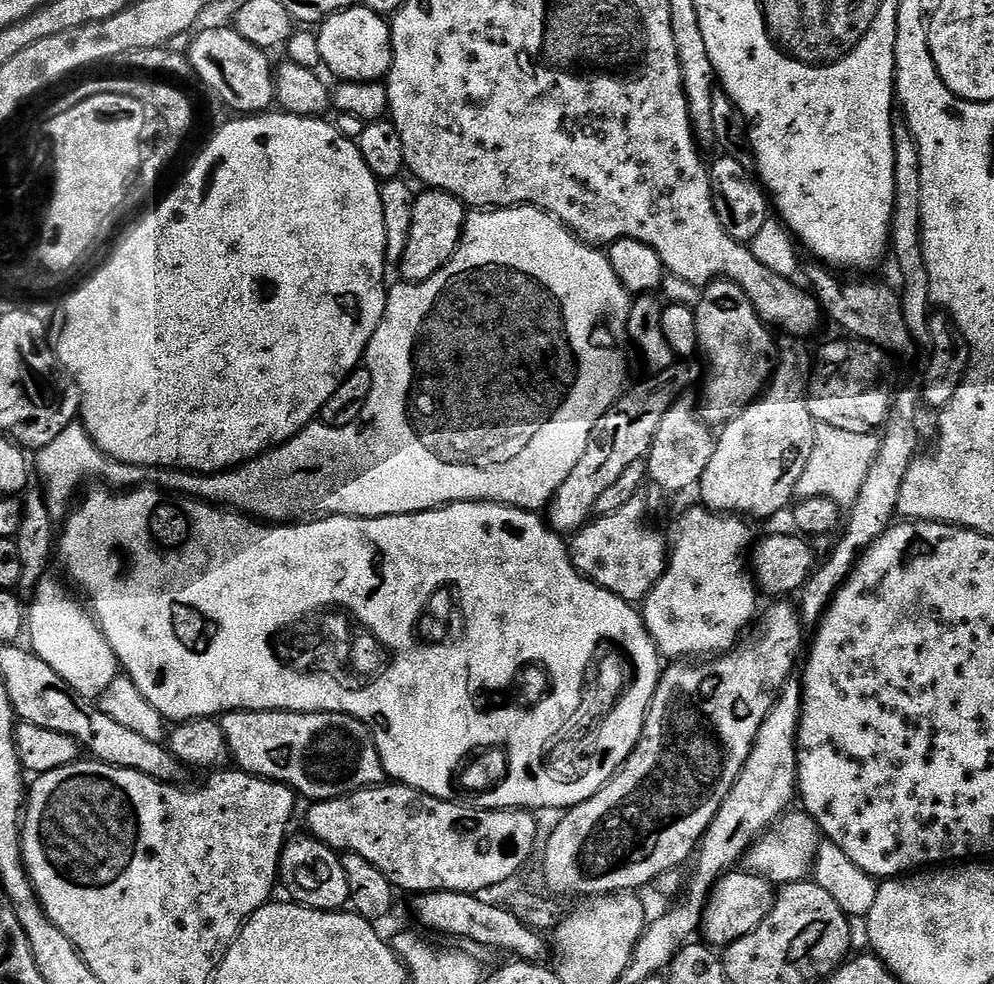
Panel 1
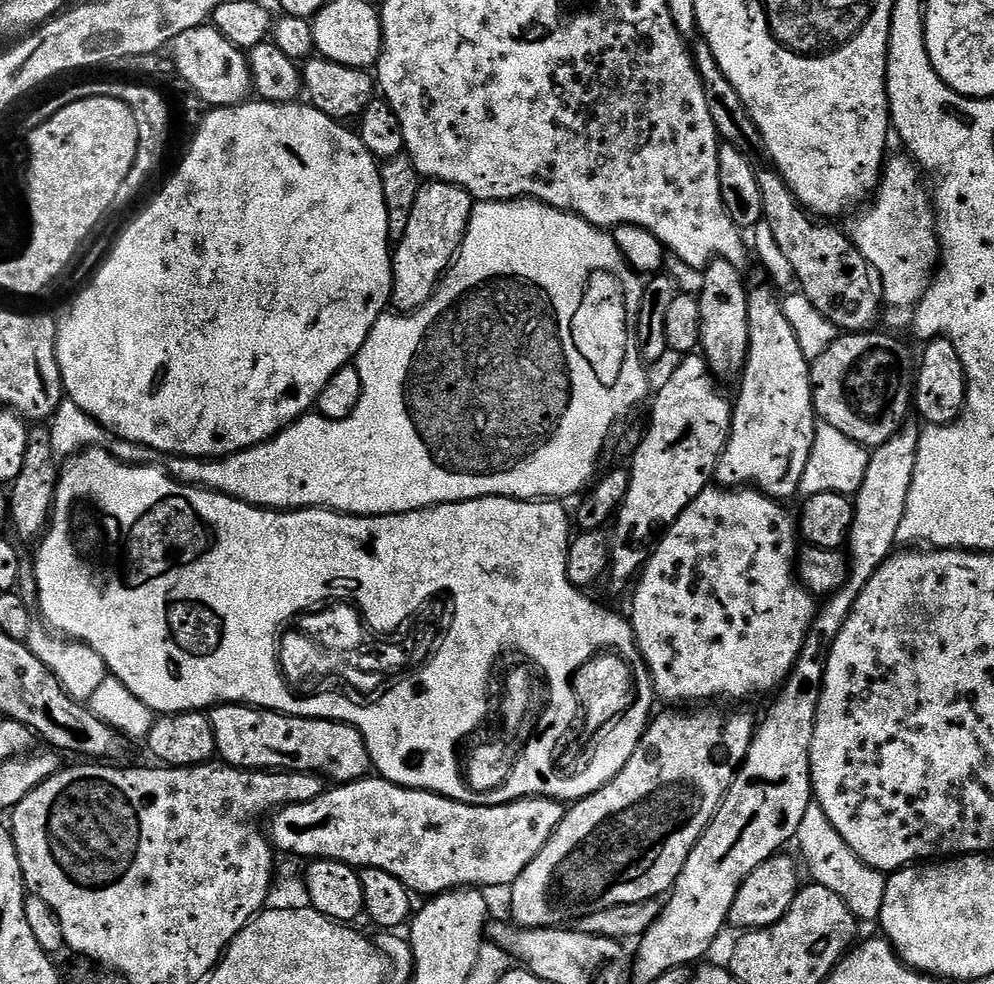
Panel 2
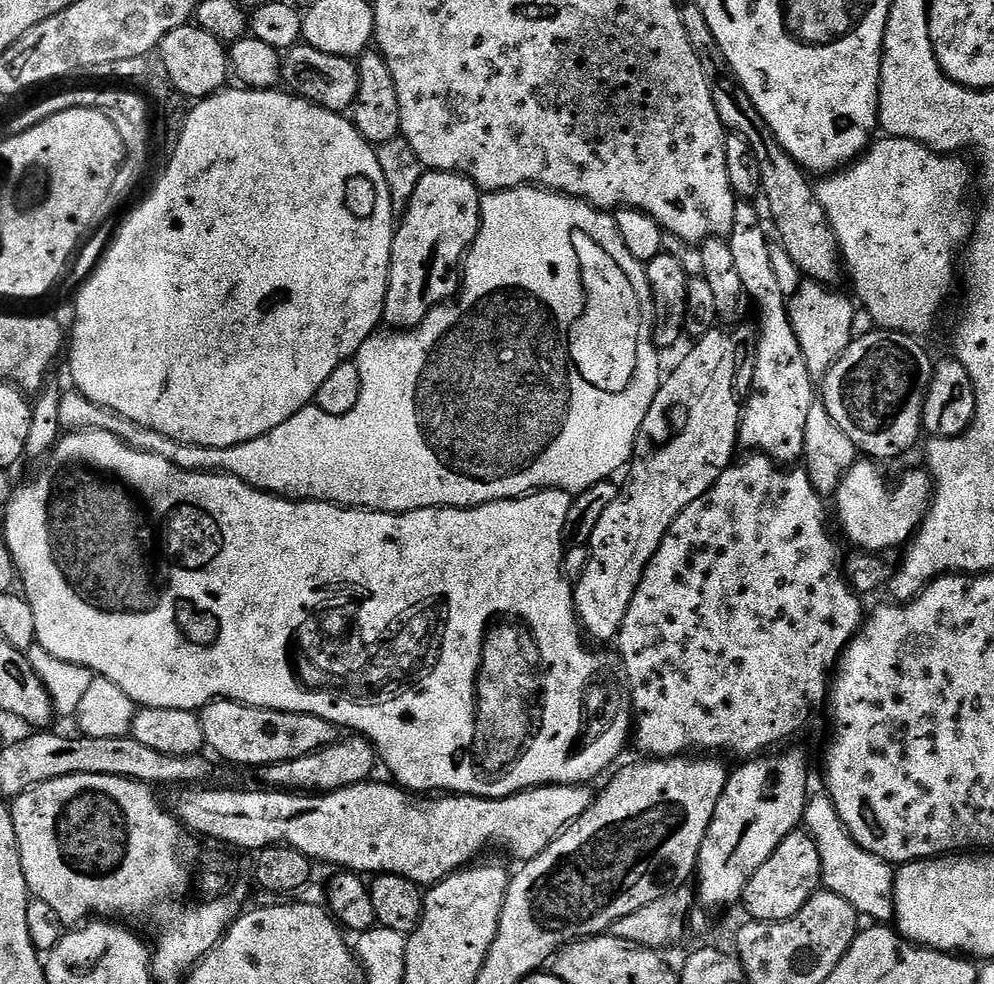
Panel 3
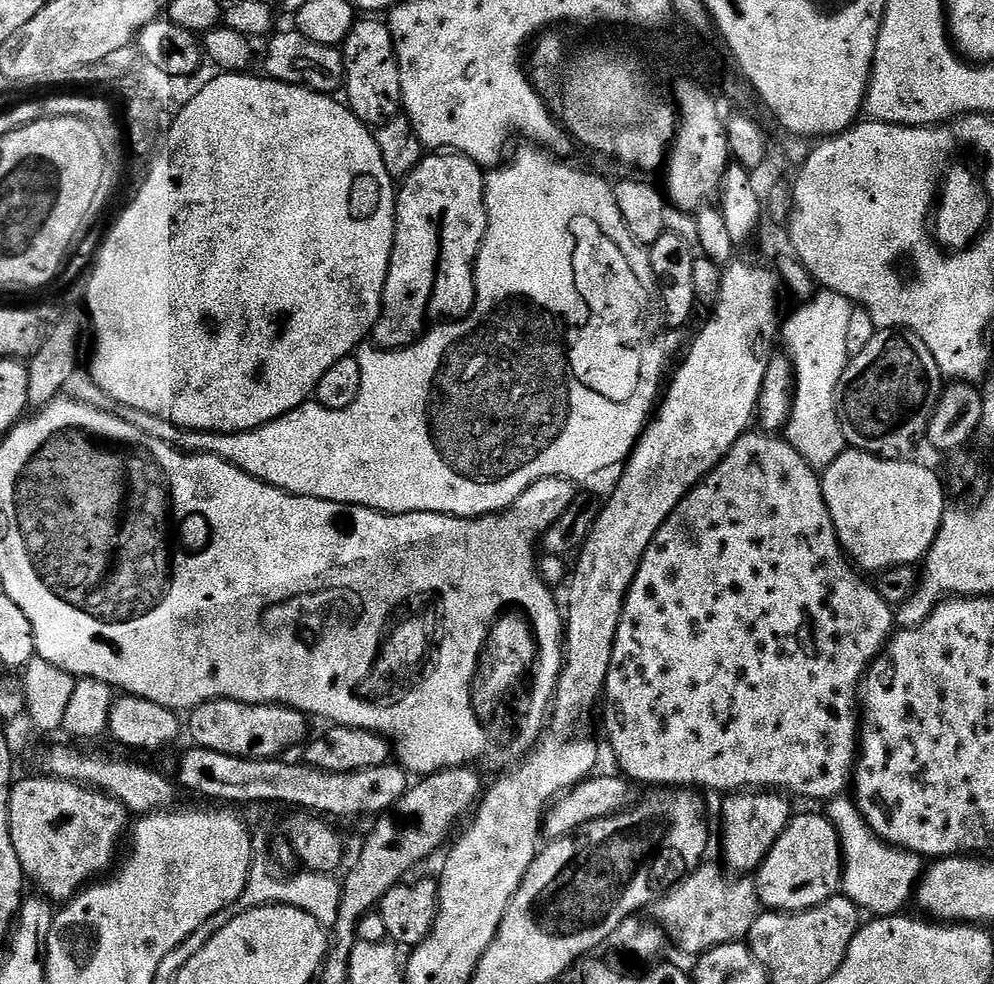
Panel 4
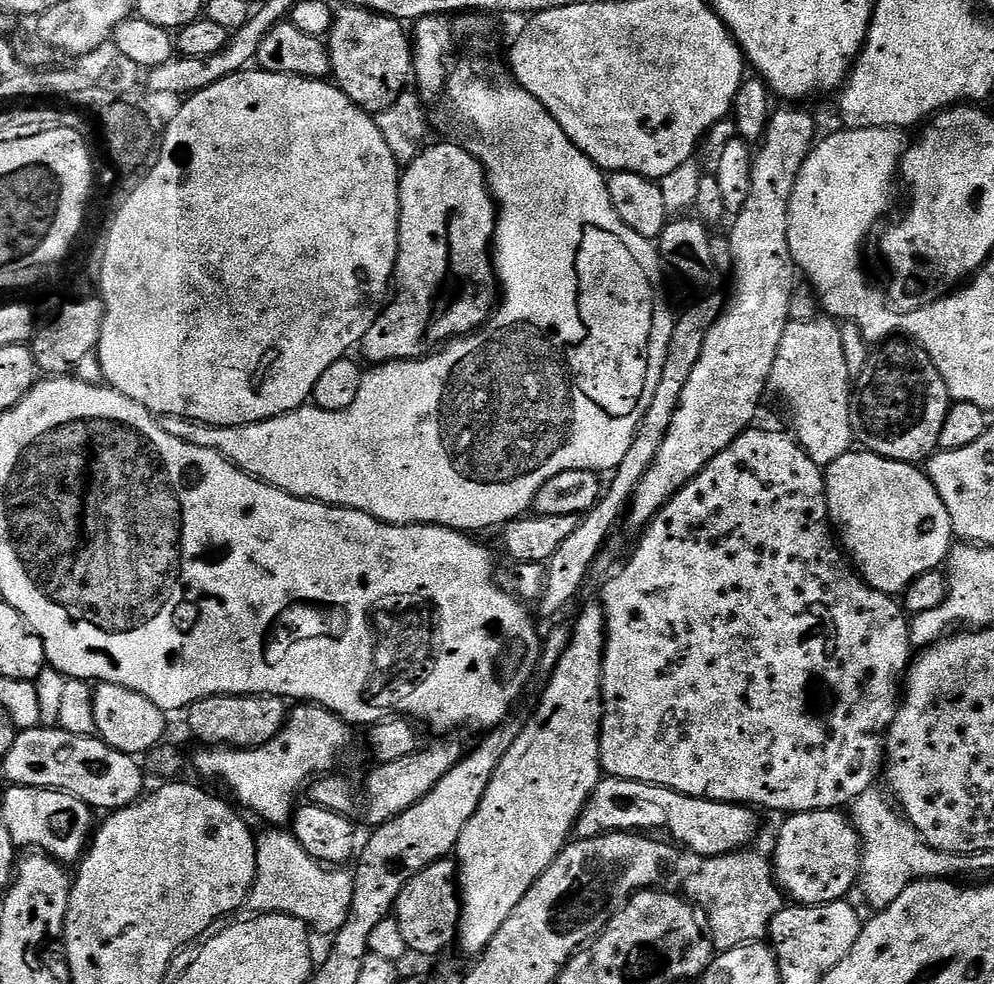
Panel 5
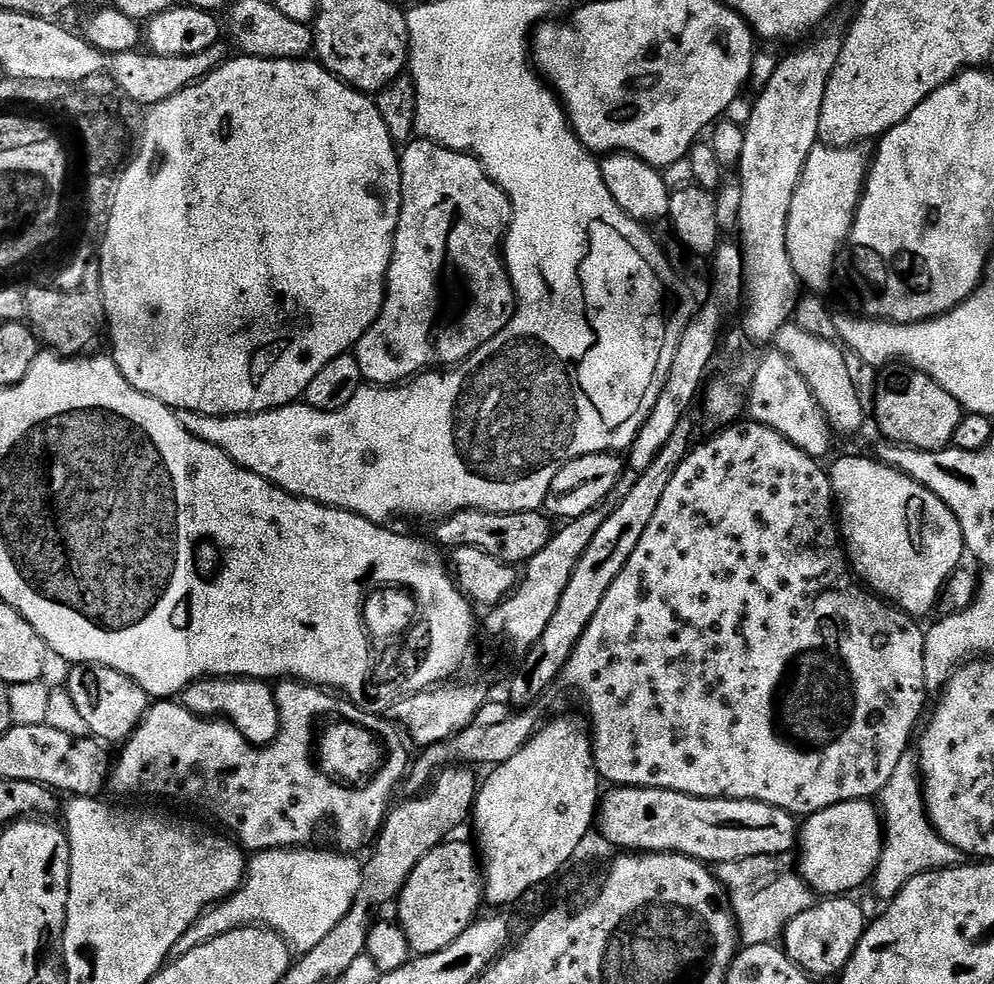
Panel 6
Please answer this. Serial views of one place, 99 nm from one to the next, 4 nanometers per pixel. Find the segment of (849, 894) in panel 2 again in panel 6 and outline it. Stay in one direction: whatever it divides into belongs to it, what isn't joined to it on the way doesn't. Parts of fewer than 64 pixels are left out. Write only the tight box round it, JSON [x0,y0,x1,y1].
[872,751,970,902]

